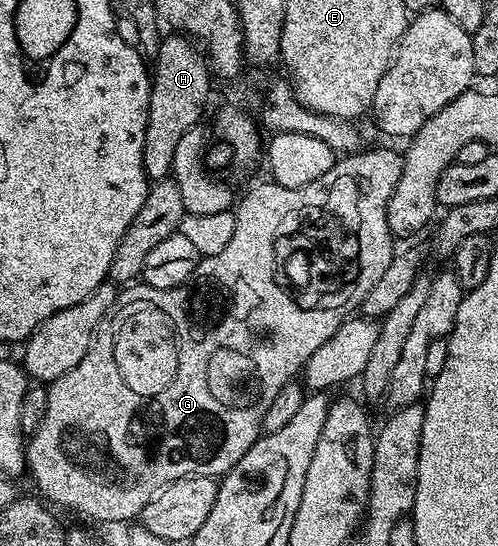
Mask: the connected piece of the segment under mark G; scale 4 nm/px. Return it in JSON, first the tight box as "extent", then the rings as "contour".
{"extent":[26,149,405,521],"contour":[[[367,149],[351,151],[340,156],[335,165],[321,175],[321,179],[313,179],[305,187],[281,187],[274,181],[264,180],[264,185],[255,185],[243,198],[238,198],[234,206],[235,226],[229,243],[217,251],[217,255],[209,255],[197,263],[193,271],[189,288],[178,285],[172,289],[158,289],[142,283],[132,284],[118,294],[110,311],[99,320],[95,328],[95,338],[91,340],[89,351],[73,371],[65,371],[57,380],[46,386],[47,406],[45,419],[41,419],[41,427],[30,434],[26,442],[27,469],[29,477],[44,493],[52,506],[64,505],[85,517],[95,521],[127,521],[130,517],[138,518],[143,512],[145,503],[149,503],[169,483],[186,477],[222,478],[229,472],[253,447],[255,440],[261,435],[263,416],[269,411],[269,403],[277,396],[281,387],[292,384],[291,377],[300,372],[307,360],[362,306],[365,295],[385,275],[391,258],[395,256],[396,246],[391,246],[393,235],[387,222],[389,195],[393,195],[393,187],[397,187],[397,179],[401,179],[401,171],[405,164],[402,152],[395,149]]]}

